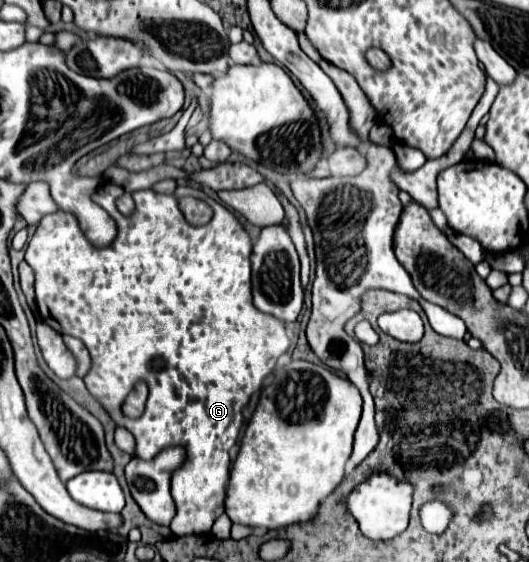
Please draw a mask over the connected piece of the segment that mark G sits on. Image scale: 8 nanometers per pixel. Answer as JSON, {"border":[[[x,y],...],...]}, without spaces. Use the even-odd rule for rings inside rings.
{"border":[[[105,181],[93,193],[93,201],[117,223],[117,237],[111,245],[95,247],[83,235],[73,215],[55,211],[39,221],[27,245],[25,261],[35,271],[35,301],[41,319],[57,333],[77,337],[85,343],[93,367],[83,381],[115,423],[133,433],[135,457],[149,461],[167,445],[183,445],[187,449],[183,469],[171,477],[171,495],[177,513],[169,527],[175,535],[201,535],[209,533],[215,519],[223,513],[229,483],[229,449],[237,443],[243,409],[251,395],[263,387],[263,379],[275,369],[277,359],[289,349],[289,337],[283,321],[261,313],[251,303],[249,255],[253,243],[231,211],[207,197],[201,189],[177,187],[173,195],[161,195],[153,189],[135,191],[135,211],[123,215],[115,205],[121,195],[123,189],[119,185]],[[187,195],[209,203],[213,219],[207,225],[191,227],[185,221],[179,199]],[[153,359],[163,359],[163,365],[159,369],[153,367]],[[139,379],[145,379],[149,385],[145,411],[139,419],[121,419],[121,405]]]}

